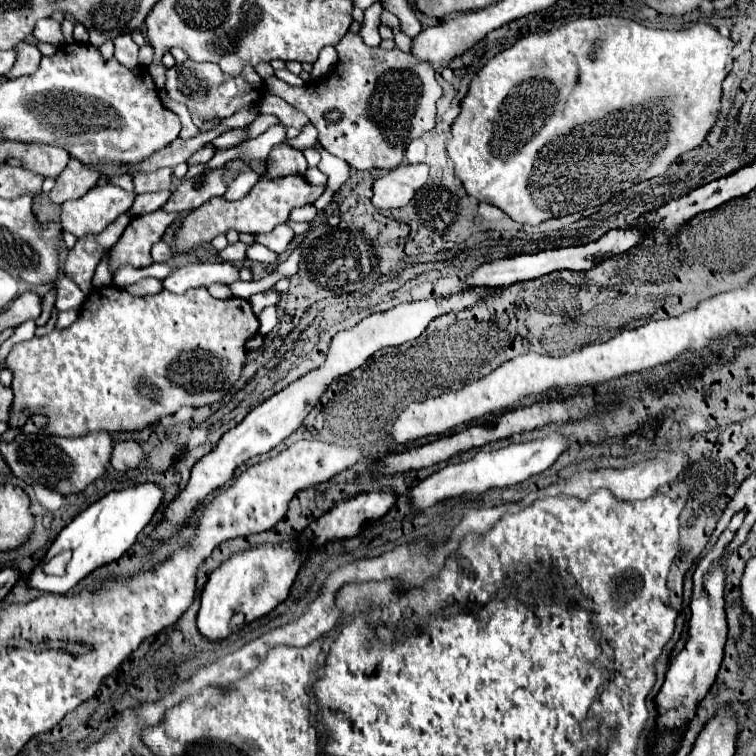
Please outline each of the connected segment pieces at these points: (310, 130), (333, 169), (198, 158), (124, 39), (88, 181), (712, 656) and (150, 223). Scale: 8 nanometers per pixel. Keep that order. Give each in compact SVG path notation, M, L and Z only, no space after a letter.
M309 123L309 125L305 125L305 127L303 127L303 131L301 131L301 135L299 135L299 137L286 139L284 143L293 145L293 147L297 147L297 149L307 149L307 145L309 145L309 143L315 143L315 141L318 141L317 138L317 129Z
M316 142L312 148L321 153L319 169L329 177L329 183L327 183L325 193L315 201L315 207L321 211L321 209L325 209L327 203L333 199L333 193L335 193L335 191L347 181L347 177L349 177L349 169L351 169L351 167L349 167L343 159L339 159L339 157L327 153L325 149L321 149L319 142Z
M205 145L205 147L201 147L197 153L193 153L193 157L187 161L187 163L207 163L211 157L215 155L215 147L213 145Z
M125 33L125 35L121 35L121 37L115 39L115 55L117 55L117 61L121 65L125 65L127 69L135 69L139 65L137 51L139 51L139 47L133 43L133 39L131 39L129 33Z
M70 157L66 169L55 179L55 187L49 191L49 199L55 205L63 205L69 199L79 199L97 185L99 177L101 173L95 167L83 167L77 159Z
M735 515L729 523L729 527L719 535L717 543L699 559L695 573L693 573L693 595L691 595L691 617L687 621L687 641L683 649L671 659L671 665L665 675L665 683L657 695L659 705L659 719L657 727L675 729L687 723L695 715L697 703L705 697L709 687L715 681L715 675L719 671L721 659L723 659L723 647L727 641L727 617L725 617L725 549L733 541L733 535L743 523L743 515Z
M163 209L133 217L127 225L125 233L117 241L117 245L109 253L109 271L115 275L115 271L123 265L131 267L149 267L153 263L151 259L151 247L161 241L167 227L177 219L177 213L165 213Z

